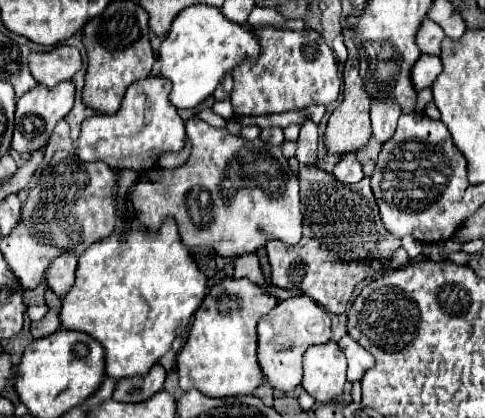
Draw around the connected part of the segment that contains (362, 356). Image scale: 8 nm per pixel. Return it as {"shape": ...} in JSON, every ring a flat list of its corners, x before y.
{"shape":[[344,335,338,345,348,359,348,381,354,383,362,379,364,373,374,365,374,357,366,349,362,349,350,335]]}

